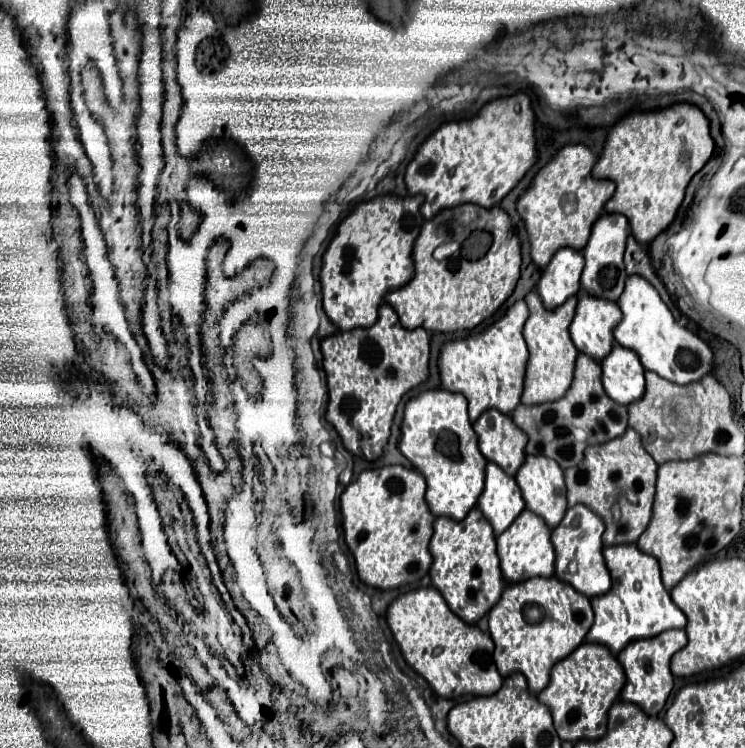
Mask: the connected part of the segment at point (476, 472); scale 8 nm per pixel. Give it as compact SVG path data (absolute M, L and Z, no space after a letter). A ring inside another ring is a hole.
M446 389L426 391L408 401L402 421L400 451L428 483L426 503L434 517L464 519L476 507L484 487L486 457L478 451L478 437L468 419L468 403L460 393Z

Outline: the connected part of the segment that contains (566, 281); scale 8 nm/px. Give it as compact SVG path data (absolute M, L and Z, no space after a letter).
M570 247L556 251L548 267L542 271L542 279L538 283L538 295L546 309L560 307L568 297L580 291L580 275L584 269L582 253Z

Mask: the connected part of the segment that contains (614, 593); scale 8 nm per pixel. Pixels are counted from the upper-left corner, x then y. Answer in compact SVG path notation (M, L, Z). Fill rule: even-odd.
M614 545L604 549L604 559L612 575L612 587L608 593L590 599L594 609L594 625L590 627L586 641L606 645L614 655L618 655L628 643L638 639L656 637L668 629L684 629L686 617L672 603L670 593L660 581L658 561L636 545Z

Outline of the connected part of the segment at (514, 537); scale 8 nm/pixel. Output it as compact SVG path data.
M524 509L518 519L506 529L502 535L496 537L498 541L498 557L500 569L504 579L518 583L532 577L552 577L554 575L554 547L550 541L550 527L532 511Z

